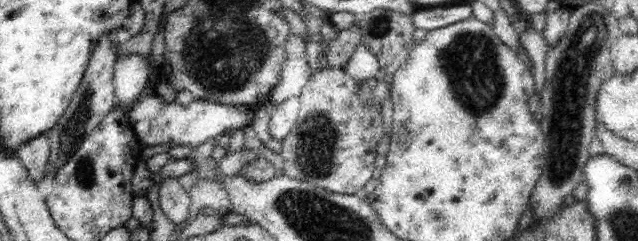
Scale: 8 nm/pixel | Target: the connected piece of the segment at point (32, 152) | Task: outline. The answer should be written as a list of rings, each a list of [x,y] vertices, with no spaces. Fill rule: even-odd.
[[[41,134],[41,136],[37,136],[37,138],[22,144],[16,150],[16,153],[29,171],[29,176],[35,182],[41,182],[48,168],[50,139],[46,135]]]

